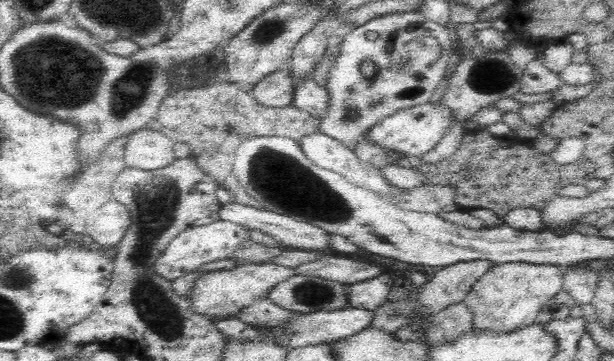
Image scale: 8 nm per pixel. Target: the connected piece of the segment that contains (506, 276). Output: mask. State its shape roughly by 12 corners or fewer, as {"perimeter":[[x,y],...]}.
{"perimeter":[[498,263],[465,303],[474,329],[514,332],[563,290],[552,264]]}

